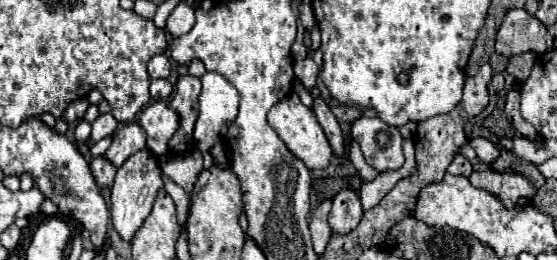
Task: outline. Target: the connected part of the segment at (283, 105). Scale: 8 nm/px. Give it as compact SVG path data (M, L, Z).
M296 93L286 95L282 101L278 101L270 113L268 113L268 123L274 127L274 131L280 135L280 139L286 143L286 147L306 163L308 169L326 169L332 159L332 149L328 145L328 139L314 115L312 109L304 107L298 99Z

